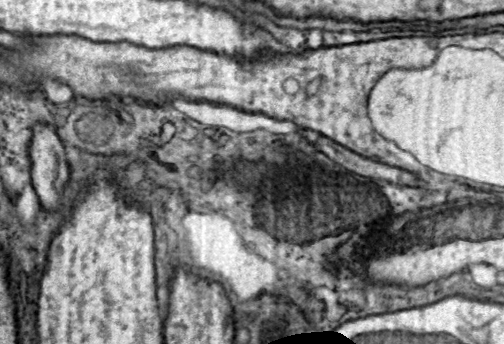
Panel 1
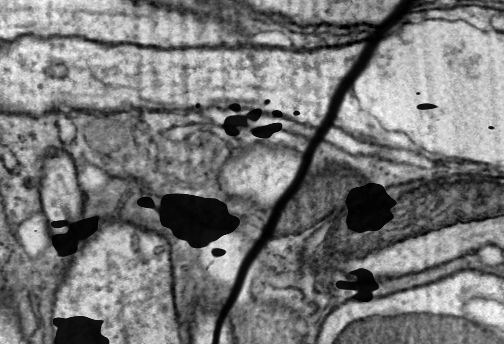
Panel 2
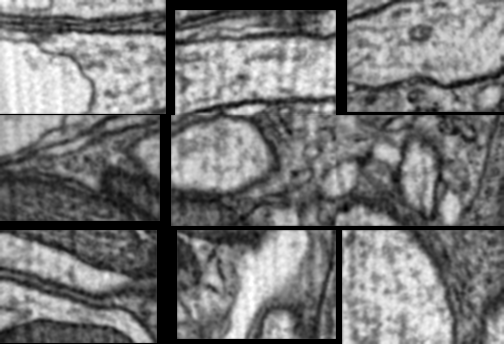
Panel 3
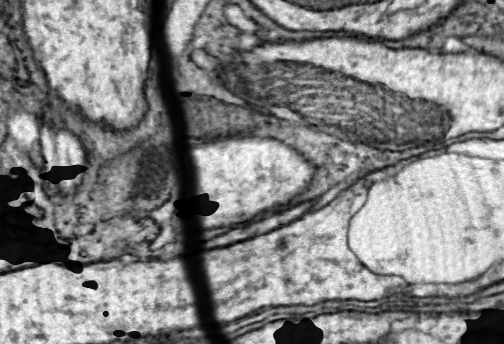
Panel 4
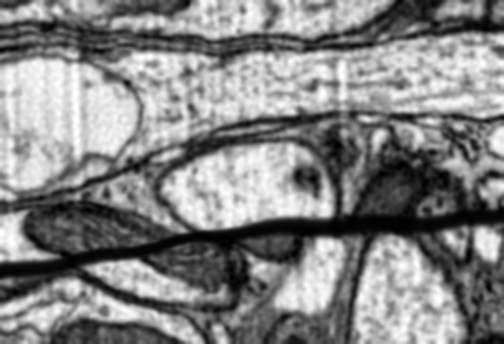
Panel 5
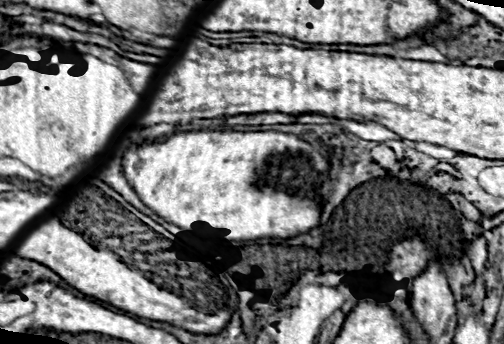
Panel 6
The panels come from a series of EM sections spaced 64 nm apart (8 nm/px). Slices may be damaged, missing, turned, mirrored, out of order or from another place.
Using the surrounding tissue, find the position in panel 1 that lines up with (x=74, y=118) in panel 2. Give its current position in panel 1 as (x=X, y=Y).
(x=65, y=109)

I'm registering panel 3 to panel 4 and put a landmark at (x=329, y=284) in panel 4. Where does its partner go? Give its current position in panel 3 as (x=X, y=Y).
(x=115, y=48)

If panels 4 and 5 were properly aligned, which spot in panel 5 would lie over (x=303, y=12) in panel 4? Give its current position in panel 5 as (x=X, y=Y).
(x=160, y=326)

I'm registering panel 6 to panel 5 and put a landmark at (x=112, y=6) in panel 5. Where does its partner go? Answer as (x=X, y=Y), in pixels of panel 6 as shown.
(x=159, y=22)

